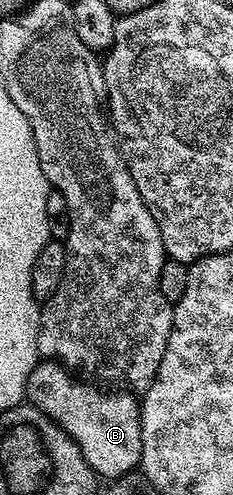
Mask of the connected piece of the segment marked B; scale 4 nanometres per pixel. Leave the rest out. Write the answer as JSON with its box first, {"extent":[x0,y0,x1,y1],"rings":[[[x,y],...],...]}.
{"extent":[25,360,141,479],"rings":[[[42,360],[33,368],[25,384],[28,404],[51,418],[76,443],[83,459],[87,459],[98,478],[116,479],[134,472],[141,463],[141,407],[138,398],[133,398],[136,396],[129,391],[106,391],[73,377],[76,376],[64,365]]]}

